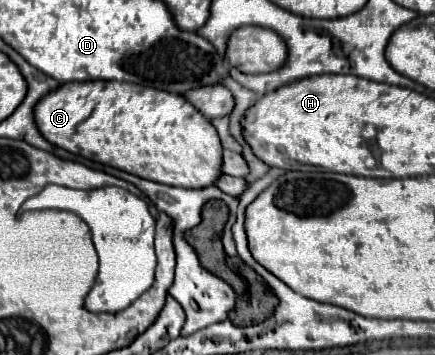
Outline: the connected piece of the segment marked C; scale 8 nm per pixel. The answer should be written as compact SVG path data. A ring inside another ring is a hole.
M87 80L67 82L45 94L33 110L35 126L51 144L89 158L93 162L119 168L145 180L181 188L203 188L215 184L219 176L219 158L223 148L213 124L203 118L179 94L169 94L151 86L119 82L119 80Z

